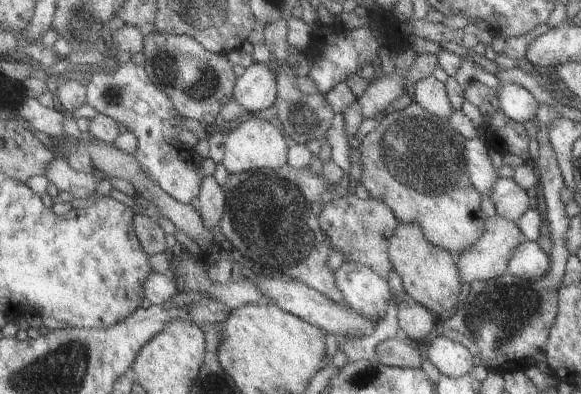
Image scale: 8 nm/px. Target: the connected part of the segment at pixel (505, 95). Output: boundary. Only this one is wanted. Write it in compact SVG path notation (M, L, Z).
M502 82L499 86L498 99L501 110L513 120L523 123L535 118L541 104L535 96L522 85Z

